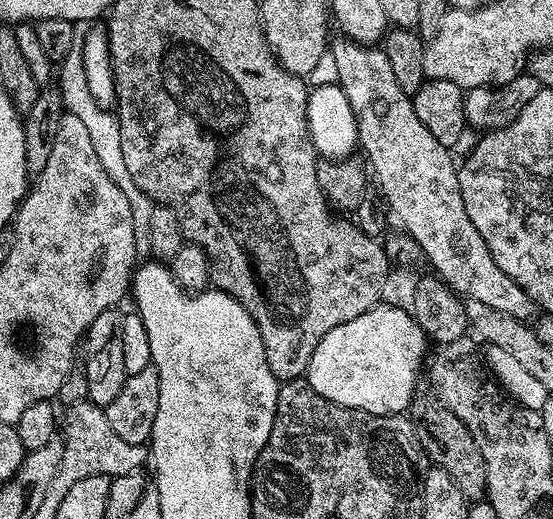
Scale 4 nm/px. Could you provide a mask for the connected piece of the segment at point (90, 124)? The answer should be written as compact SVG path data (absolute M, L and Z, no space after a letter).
M79 46L72 48L70 54L66 54L66 58L59 61L58 80L59 76L58 89L64 99L65 113L78 118L86 126L86 131L90 134L90 143L94 145L94 151L98 153L98 162L102 162L106 174L110 174L110 178L118 186L118 190L122 190L122 194L126 194L126 202L130 202L130 214L134 214L134 246L137 257L151 257L150 214L154 207L153 201L149 200L145 192L138 190L134 178L130 178L130 170L126 170L126 162L122 158L120 121L113 111L108 112L110 110L100 104L94 98L94 94L90 94L90 85L86 83L86 66L82 66L82 50Z

